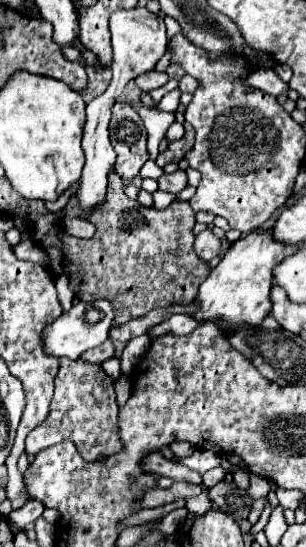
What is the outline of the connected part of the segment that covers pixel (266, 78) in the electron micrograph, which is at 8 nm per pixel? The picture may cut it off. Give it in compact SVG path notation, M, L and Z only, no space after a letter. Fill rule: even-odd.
M273 69L251 71L246 78L246 83L275 97L287 95L289 90L289 85L283 82Z

